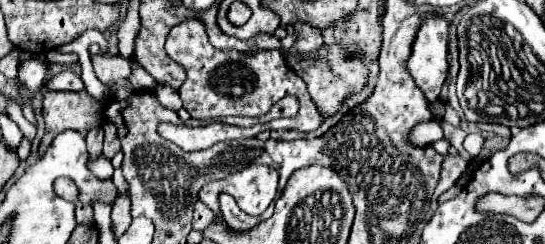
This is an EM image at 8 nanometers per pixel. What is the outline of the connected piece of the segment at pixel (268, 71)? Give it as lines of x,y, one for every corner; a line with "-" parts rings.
188,20
170,30
166,52
186,70
186,82
180,86
180,98
192,118
212,120
218,116
260,116
286,94
294,94
300,102
300,110
294,118
290,118
290,130
312,132
324,122
318,106
312,102
312,96
306,90
304,80
286,64
280,50
224,52
208,42
204,24
200,20

